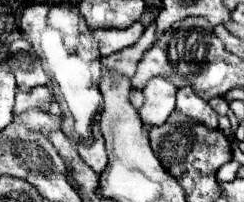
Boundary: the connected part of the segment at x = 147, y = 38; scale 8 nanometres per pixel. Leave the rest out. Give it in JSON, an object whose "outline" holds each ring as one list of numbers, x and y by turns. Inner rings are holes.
{"outline":[[154,22,144,30,144,34,140,36,140,40,108,58,104,58,104,66,106,68,112,68,112,70,118,70,120,74,132,78,134,72,136,72,136,64,142,60,144,52,154,44,156,40,156,26]]}

